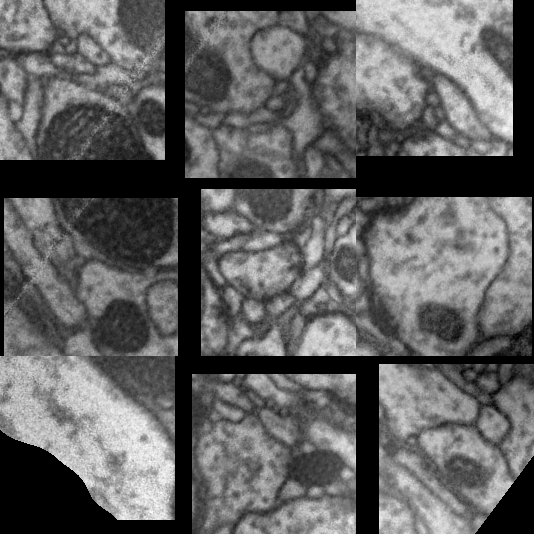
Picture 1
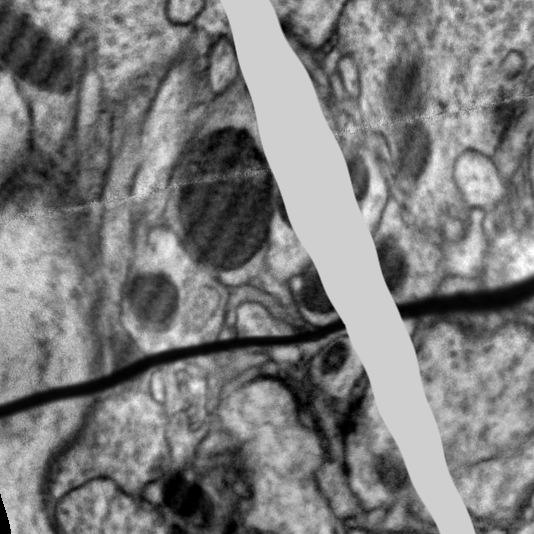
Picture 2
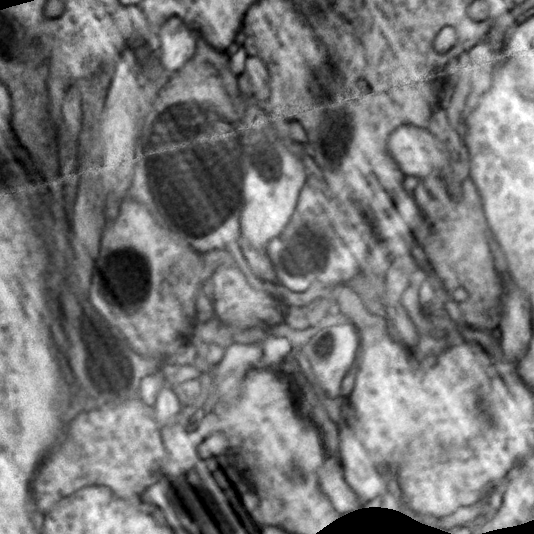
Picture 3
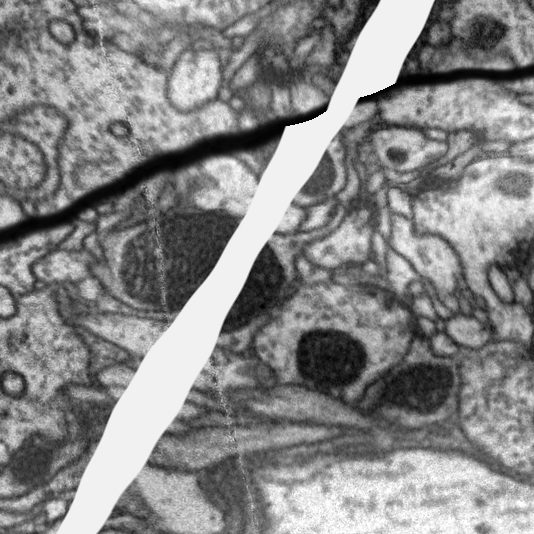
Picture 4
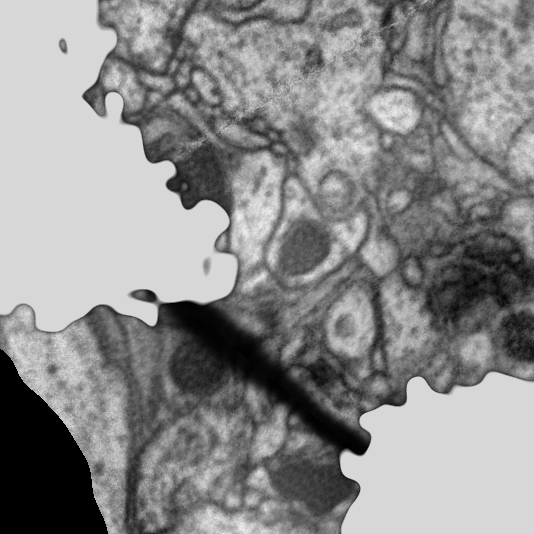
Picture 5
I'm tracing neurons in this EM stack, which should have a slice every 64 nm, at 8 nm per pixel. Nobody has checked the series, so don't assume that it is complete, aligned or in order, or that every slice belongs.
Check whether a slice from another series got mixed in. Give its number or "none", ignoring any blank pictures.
none

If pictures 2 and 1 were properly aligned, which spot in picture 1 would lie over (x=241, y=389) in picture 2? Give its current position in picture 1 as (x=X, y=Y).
(x=302, y=343)

